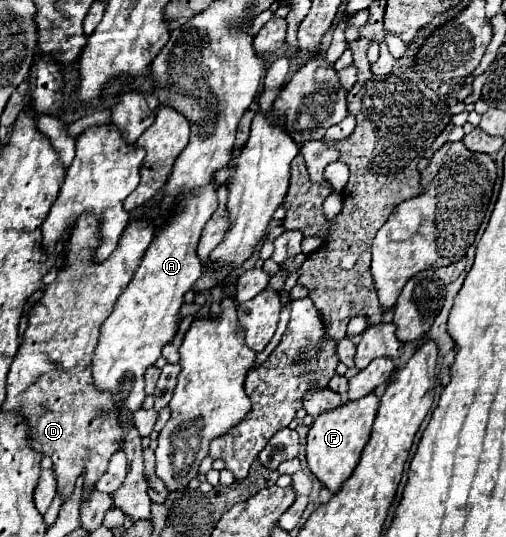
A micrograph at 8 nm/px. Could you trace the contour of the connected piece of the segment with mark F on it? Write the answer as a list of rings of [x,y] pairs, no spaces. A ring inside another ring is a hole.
[[[371,393],[365,395],[363,399],[357,401],[349,401],[333,411],[327,411],[323,415],[319,415],[307,435],[307,465],[311,469],[311,473],[331,491],[337,493],[343,483],[351,477],[355,465],[361,459],[361,451],[369,441],[371,435],[371,427],[377,415],[377,407],[379,407],[379,399]]]

